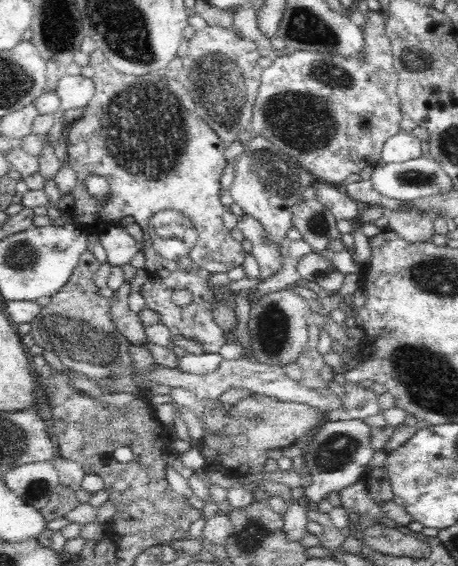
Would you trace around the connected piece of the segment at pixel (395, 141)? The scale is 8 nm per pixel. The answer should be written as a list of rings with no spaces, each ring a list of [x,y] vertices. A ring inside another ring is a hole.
[[[400,131],[387,139],[382,148],[382,159],[386,164],[402,164],[403,162],[424,156],[421,141],[409,131]]]

